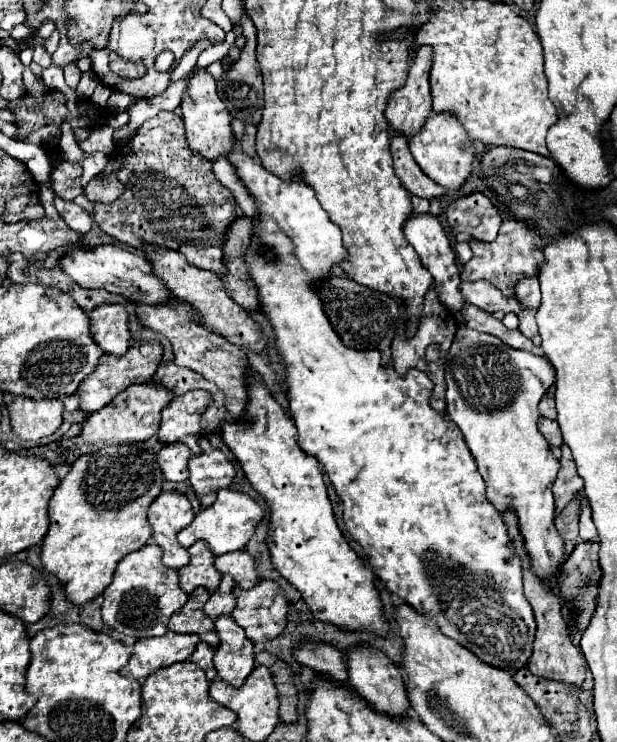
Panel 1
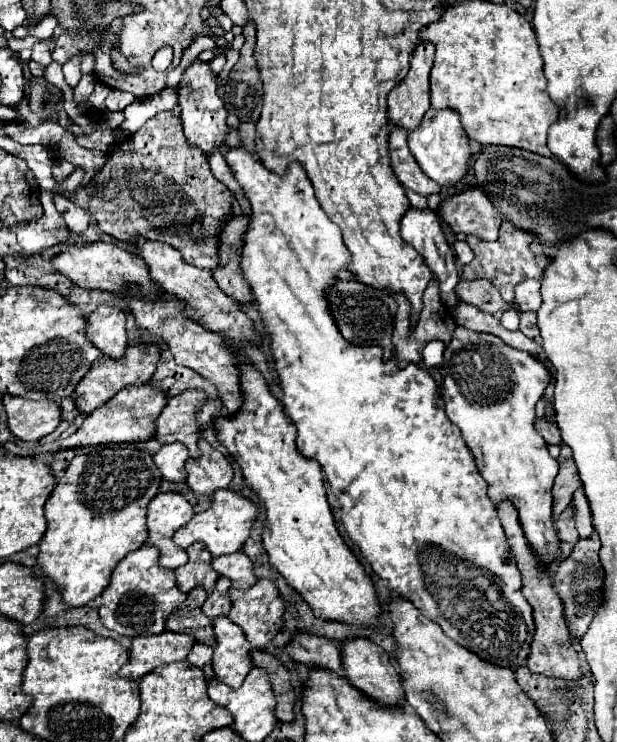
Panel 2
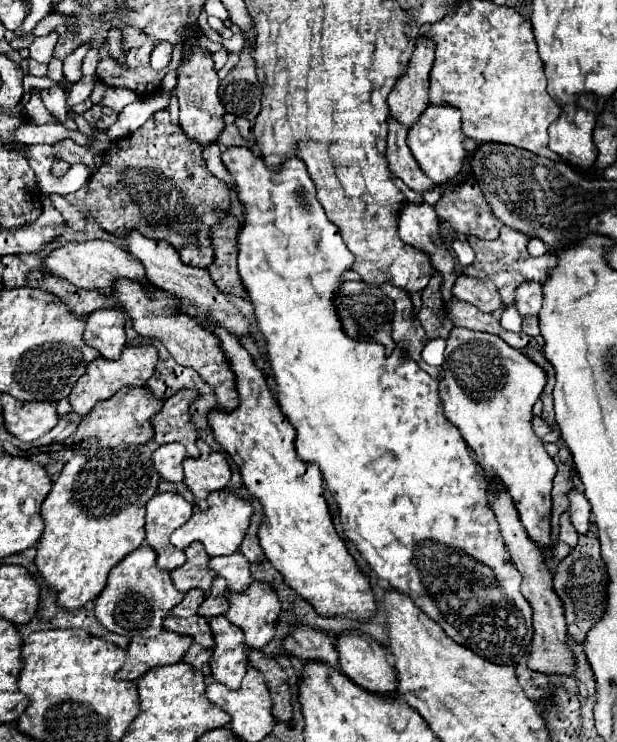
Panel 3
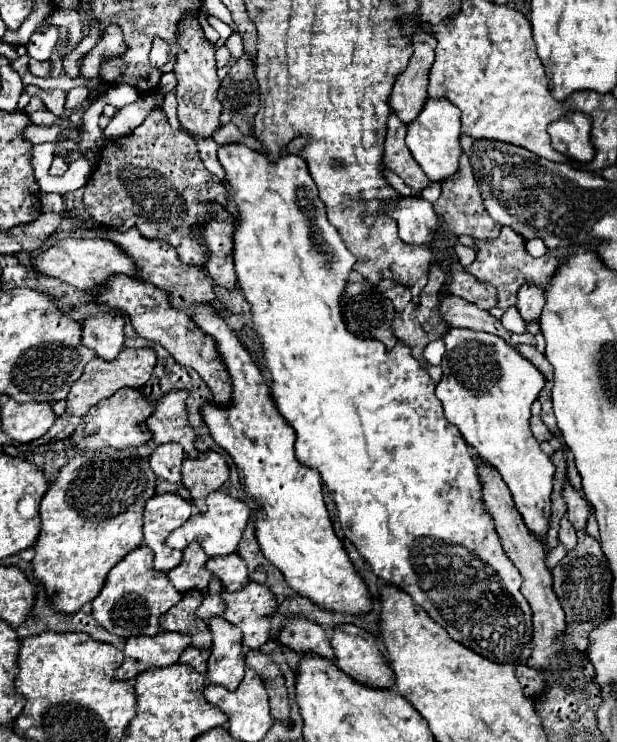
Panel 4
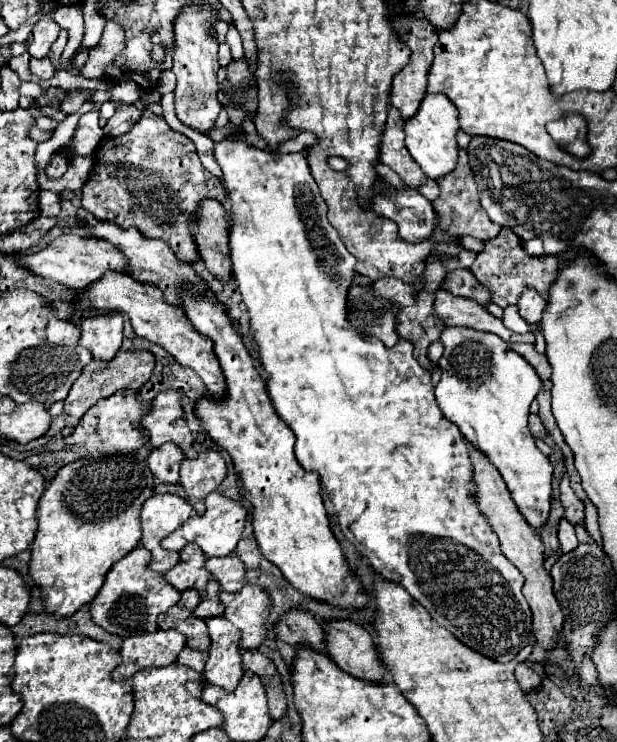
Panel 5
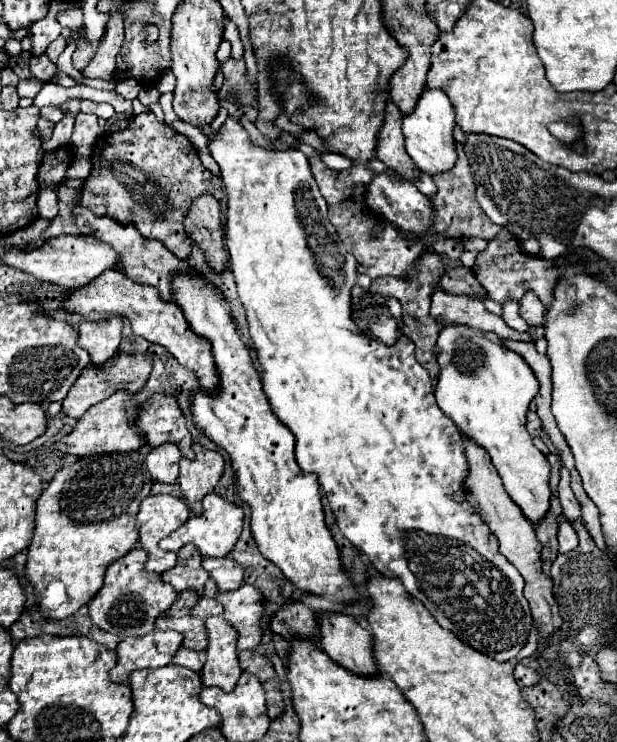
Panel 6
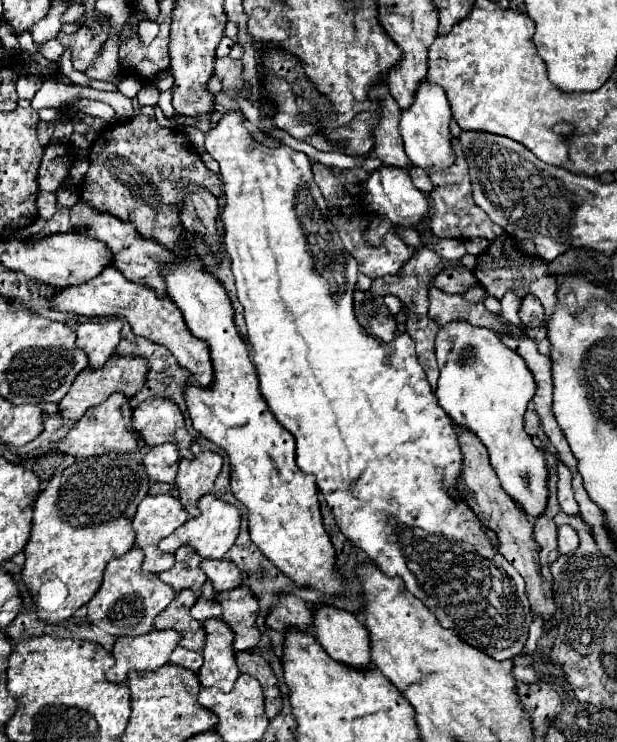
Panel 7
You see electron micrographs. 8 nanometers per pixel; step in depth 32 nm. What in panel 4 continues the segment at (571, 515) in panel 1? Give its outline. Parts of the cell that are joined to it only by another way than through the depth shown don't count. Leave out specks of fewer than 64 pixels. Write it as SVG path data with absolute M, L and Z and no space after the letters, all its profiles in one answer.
M566 516L560 520L558 538L560 538L560 544L564 544L566 550L572 550L572 548L576 546L576 530L574 530L574 526L568 522Z

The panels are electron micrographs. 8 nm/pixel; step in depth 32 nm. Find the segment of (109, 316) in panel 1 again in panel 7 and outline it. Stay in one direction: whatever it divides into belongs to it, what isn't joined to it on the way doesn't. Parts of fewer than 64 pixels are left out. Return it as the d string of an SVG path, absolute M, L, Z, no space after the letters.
M108 320L102 324L88 322L76 330L76 346L86 352L90 370L100 368L114 354L120 342L120 330L120 320Z

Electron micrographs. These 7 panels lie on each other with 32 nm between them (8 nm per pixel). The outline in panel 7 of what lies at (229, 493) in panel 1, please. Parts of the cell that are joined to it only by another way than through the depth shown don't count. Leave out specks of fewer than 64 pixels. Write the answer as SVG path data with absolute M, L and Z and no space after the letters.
M206 494L198 500L198 510L200 510L200 514L196 518L186 520L180 528L176 528L168 538L164 538L158 544L158 548L162 552L176 552L176 548L180 548L180 546L192 546L200 558L216 558L218 560L230 550L230 546L234 544L234 540L238 536L240 510L224 504L222 500L218 500L212 494Z

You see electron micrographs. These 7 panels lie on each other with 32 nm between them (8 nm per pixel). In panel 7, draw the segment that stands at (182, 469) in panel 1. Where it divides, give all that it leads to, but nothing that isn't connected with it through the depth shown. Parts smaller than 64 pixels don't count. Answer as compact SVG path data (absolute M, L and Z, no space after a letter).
M170 442L150 448L144 456L144 468L146 468L148 478L152 482L174 484L178 460L180 460L180 456L176 452L176 446Z

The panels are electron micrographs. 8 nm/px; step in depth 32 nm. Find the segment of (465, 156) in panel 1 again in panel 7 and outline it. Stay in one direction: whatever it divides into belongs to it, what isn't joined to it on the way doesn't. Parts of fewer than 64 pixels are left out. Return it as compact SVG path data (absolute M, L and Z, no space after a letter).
M424 78L414 94L414 102L410 104L410 108L402 110L400 124L398 124L400 136L404 140L406 156L412 160L414 166L444 170L454 162L454 152L450 146L450 130L448 130L450 118L452 118L452 112L448 108L444 90L438 84L432 84L430 80Z

